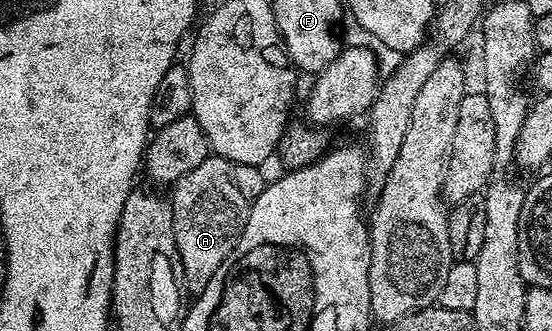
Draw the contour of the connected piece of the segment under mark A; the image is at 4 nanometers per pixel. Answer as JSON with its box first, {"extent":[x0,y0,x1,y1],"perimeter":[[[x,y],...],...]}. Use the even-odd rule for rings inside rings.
{"extent":[171,153,250,284],"perimeter":[[[212,153],[202,165],[190,169],[179,181],[171,184],[176,259],[185,284],[207,280],[209,274],[217,271],[226,257],[230,257],[234,245],[242,237],[250,201],[238,193],[238,185],[232,180],[232,168],[233,164],[228,160]]]}

